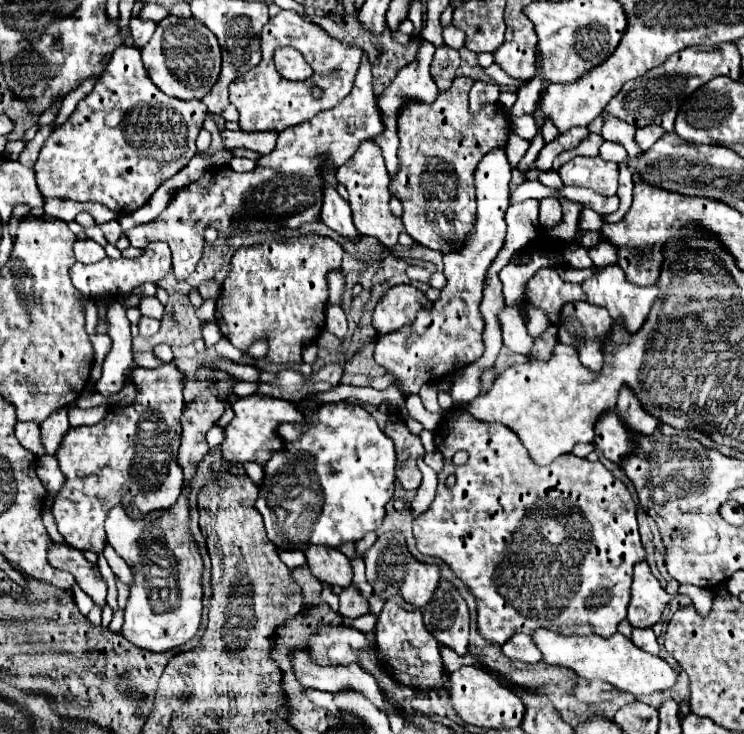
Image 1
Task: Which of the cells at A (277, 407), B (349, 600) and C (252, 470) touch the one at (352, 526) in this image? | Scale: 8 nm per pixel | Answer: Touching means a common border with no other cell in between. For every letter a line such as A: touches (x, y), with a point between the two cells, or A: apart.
A: touches (282, 437)
B: apart
C: touches (263, 476)

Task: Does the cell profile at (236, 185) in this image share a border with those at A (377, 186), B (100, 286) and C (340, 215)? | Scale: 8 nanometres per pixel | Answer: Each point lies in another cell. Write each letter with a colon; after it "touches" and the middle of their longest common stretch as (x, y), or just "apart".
A: touches (355, 151)
B: touches (169, 247)
C: touches (322, 191)

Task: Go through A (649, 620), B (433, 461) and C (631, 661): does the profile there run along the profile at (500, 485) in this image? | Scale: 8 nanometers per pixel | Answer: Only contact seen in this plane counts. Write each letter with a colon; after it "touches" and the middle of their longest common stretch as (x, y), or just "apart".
A: touches (630, 587)
B: touches (443, 459)
C: touches (550, 628)

